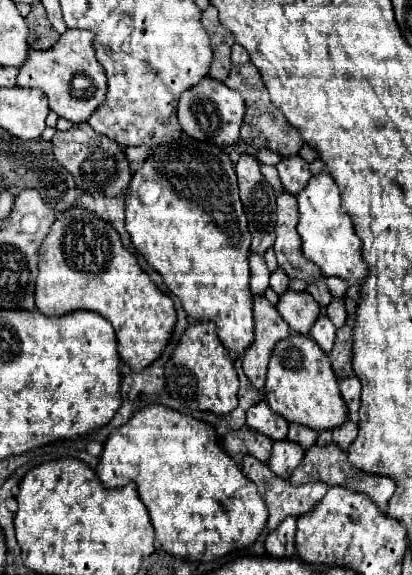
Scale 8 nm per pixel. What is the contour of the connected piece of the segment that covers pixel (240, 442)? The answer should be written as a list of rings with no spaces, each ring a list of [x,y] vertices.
[[[250,428],[228,432],[228,436],[224,438],[224,450],[230,456],[250,454],[256,460],[260,460],[262,464],[268,462],[270,454],[272,454],[272,444],[274,442],[268,436],[262,436],[258,432],[252,432]]]

